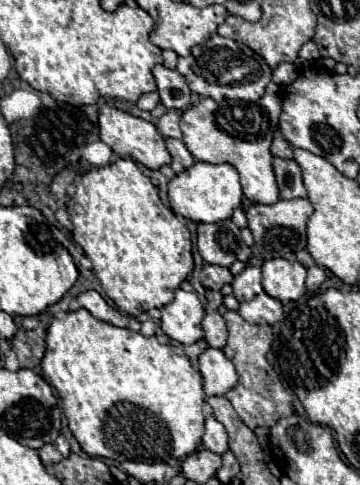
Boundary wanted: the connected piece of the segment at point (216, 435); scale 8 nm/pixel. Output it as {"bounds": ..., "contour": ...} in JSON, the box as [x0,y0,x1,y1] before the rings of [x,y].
{"bounds":[203,415,229,455],"contour":[[[207,415],[207,419],[205,419],[203,447],[213,453],[219,453],[219,455],[223,455],[229,449],[227,447],[227,431],[213,415]]]}

